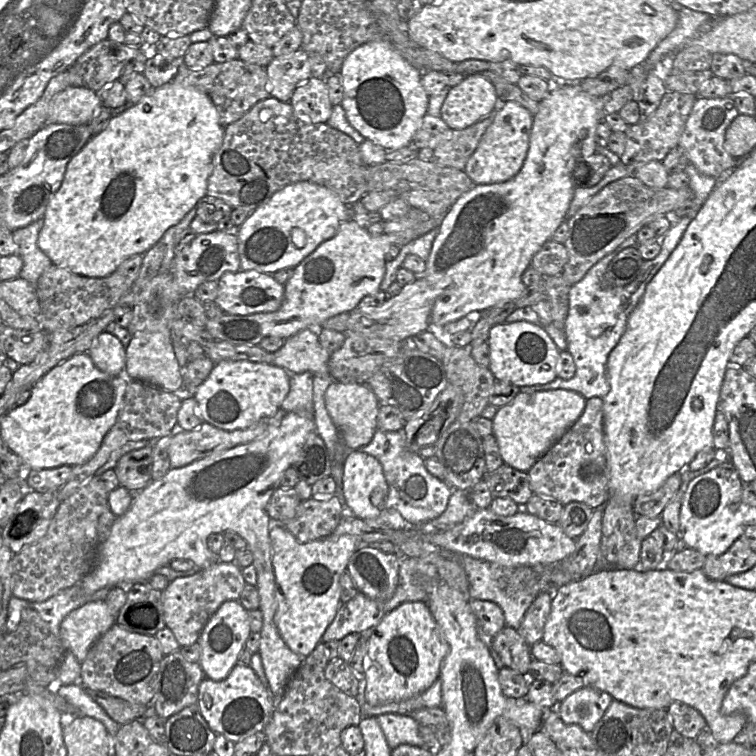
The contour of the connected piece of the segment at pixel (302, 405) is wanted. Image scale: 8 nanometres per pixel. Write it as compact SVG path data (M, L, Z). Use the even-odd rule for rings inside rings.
M303 372L290 375L290 389L281 405L284 412L295 412L313 417L313 374Z

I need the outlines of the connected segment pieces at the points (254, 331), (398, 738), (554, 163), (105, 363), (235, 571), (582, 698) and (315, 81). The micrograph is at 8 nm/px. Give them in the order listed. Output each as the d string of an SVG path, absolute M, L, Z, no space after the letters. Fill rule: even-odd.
M348 220L340 226L333 238L321 243L294 268L292 276L285 284L283 303L277 311L245 316L225 313L218 318L209 319L205 329L218 341L225 341L234 345L255 346L268 336L287 339L304 329L319 328L327 319L356 309L358 303L365 296L376 294L380 290L380 284L385 275L385 253L388 248L391 245L402 247L418 237L417 230L412 229L372 236L368 233L367 228L355 220Z
M387 713L379 715L377 720L392 750L401 744L426 748L419 733L420 724L412 716Z
M579 83L558 85L555 89L549 91L547 96L539 102L538 111L533 115L529 149L525 162L519 173L506 182L476 185L451 205L438 228L438 234L433 242L430 255L426 260L425 273L422 275L428 283L437 290L437 298L434 302L430 317L432 328L442 329L446 324L466 317L471 312L487 310L500 302L515 301L523 296L527 287L522 282L522 274L530 266L533 256L542 248L546 241L550 240L558 226L564 221L576 187L580 184L583 186L584 181L591 175L591 170L587 169L586 163L596 152L596 128L603 118L600 98L601 97L595 97L583 91L579 86Z
M101 332L94 339L88 354L101 371L114 376L124 374L126 349L112 333Z
M218 562L208 568L201 568L191 576L172 580L162 591L166 627L172 630L181 647L198 642L203 628L224 602L239 601L246 584L242 569L236 562Z
M584 686L567 696L556 707L567 724L578 724L591 733L614 698L607 692Z
M313 76L295 88L289 103L298 117L310 124L326 123L333 109L325 79Z

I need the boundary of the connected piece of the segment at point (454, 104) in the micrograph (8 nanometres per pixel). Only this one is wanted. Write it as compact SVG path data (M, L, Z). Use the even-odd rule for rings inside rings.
M480 74L466 75L459 84L449 89L441 107L440 118L451 130L461 130L491 115L497 106L498 97L493 84Z

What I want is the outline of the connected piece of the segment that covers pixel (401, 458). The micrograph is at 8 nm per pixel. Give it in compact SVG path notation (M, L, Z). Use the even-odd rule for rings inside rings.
M377 428L371 442L358 450L375 457L382 465L389 494L386 509L397 510L401 516L416 526L441 516L447 509L453 489L426 469L424 459L406 447L404 428L382 431Z

